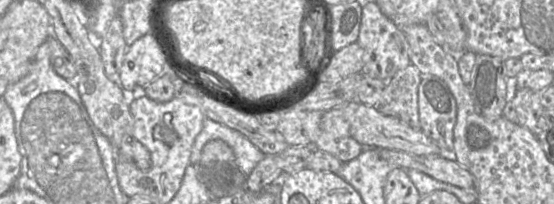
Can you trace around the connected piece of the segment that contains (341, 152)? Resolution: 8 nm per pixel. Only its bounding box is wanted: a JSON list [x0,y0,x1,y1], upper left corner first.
[315,108,365,162]

